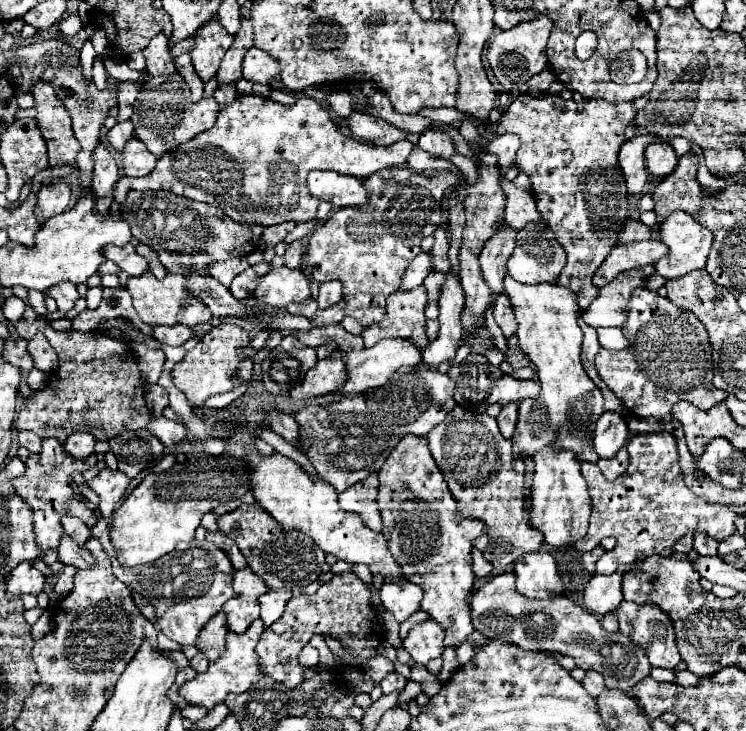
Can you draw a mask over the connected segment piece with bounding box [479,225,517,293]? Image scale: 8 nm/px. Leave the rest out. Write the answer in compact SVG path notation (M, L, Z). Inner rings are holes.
M507 225L507 229L503 229L503 233L495 233L485 243L485 247L479 255L483 277L495 293L503 293L503 277L507 275L505 263L515 249L515 235L517 235L517 229Z

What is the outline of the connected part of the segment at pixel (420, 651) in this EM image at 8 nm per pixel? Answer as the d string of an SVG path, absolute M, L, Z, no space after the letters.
M427 619L411 627L409 635L403 639L403 647L413 657L415 663L427 665L427 661L441 657L445 649L443 637L445 637L445 629L437 621Z

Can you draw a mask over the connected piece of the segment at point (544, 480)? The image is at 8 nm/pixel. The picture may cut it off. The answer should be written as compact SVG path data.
M545 449L535 455L535 477L533 477L533 509L531 525L545 535L545 543L551 547L571 547L575 541L585 537L591 515L591 501L587 495L587 483L581 475L581 461L571 451Z

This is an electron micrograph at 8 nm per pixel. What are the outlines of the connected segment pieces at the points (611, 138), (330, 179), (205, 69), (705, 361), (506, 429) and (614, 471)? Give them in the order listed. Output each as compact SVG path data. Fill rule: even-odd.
M519 95L503 113L501 121L495 127L495 133L483 133L485 139L493 139L495 135L503 133L519 135L519 171L531 177L537 209L567 253L567 265L559 275L559 285L571 289L571 293L577 295L581 311L587 309L587 305L591 305L591 301L599 295L599 289L591 283L593 273L603 263L603 257L607 257L609 251L615 247L615 239L627 219L627 187L623 181L623 173L617 165L617 153L619 147L625 143L625 127L635 119L635 115L637 107L633 103L611 105L603 99L587 99L583 111L579 113L573 99L563 101L557 95L533 99L531 95Z
M311 171L307 177L307 187L315 199L329 201L335 209L367 203L363 179L339 175L335 171Z
M209 21L197 31L191 61L201 81L209 81L217 73L219 63L231 45L233 37L227 35L225 29L221 29L219 21Z
M635 289L631 293L631 305L627 305L627 321L621 329L629 339L629 347L623 351L601 349L599 357L595 357L595 367L605 385L633 415L671 419L677 401L711 409L727 397L723 389L715 389L711 383L713 359L709 335L691 311L675 307L655 291Z
M507 403L501 413L497 415L497 425L499 425L499 431L505 439L511 439L513 431L515 431L515 425L517 425L517 403Z
M615 455L615 457L609 457L609 459L599 459L597 461L597 467L601 469L601 473L605 475L605 479L615 479L619 477L623 471L625 471L625 465L627 465L627 459L623 459L623 455Z

